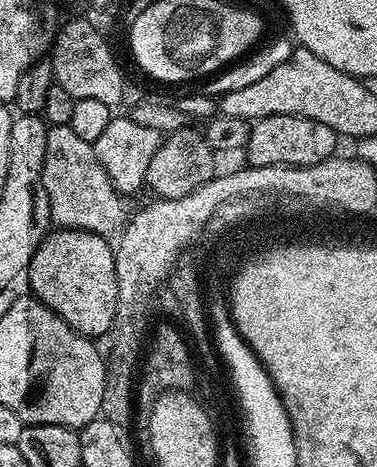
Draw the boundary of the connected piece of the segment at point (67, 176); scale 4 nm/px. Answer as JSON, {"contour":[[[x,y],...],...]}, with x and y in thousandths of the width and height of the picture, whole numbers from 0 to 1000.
{"contour":[[[130,270],[111,353],[111,396],[122,396],[133,465],[151,488],[244,495],[255,503],[286,507],[294,495],[316,497],[332,484],[332,428],[292,388],[281,362],[271,362],[244,308],[218,302],[196,276]]]}

